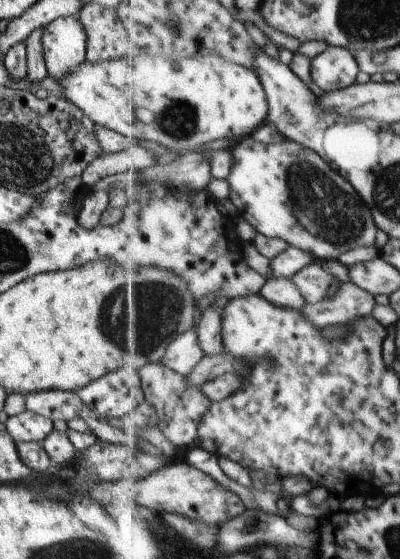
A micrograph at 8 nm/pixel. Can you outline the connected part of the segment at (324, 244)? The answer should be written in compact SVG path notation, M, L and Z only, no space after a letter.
M253 135L238 141L233 147L237 165L229 177L233 203L239 209L239 216L247 219L253 227L272 238L285 239L290 246L311 253L315 261L337 260L351 249L375 245L377 243L377 221L373 209L350 179L339 172L314 148L307 149L296 141L266 144Z

